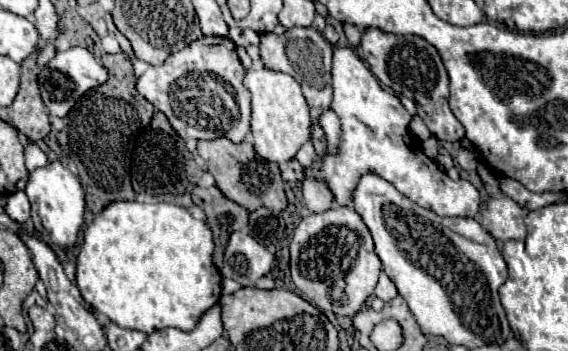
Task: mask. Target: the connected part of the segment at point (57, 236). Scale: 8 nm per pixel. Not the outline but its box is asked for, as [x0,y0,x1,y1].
[25,159,85,249]

